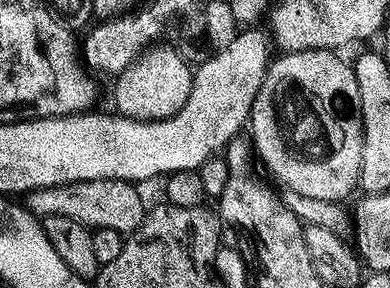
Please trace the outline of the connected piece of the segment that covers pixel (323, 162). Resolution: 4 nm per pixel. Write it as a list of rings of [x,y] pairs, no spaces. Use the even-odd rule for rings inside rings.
[[[327,48],[275,57],[252,107],[250,139],[255,155],[264,159],[287,191],[333,202],[355,193],[360,183],[364,127],[352,64]]]

